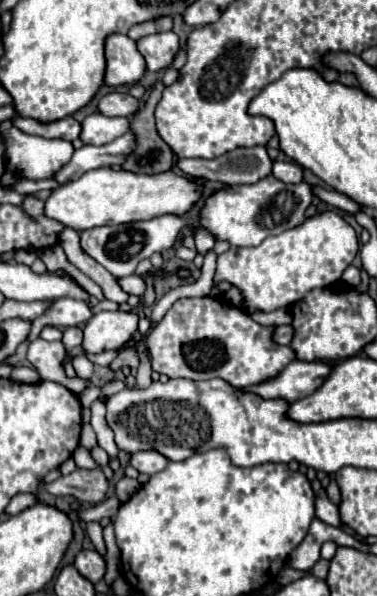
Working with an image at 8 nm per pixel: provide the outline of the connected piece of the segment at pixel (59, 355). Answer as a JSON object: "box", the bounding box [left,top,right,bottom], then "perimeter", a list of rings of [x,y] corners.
{"box":[27,339,89,395],"perimeter":[[[35,339],[33,345],[29,345],[27,361],[39,373],[41,379],[55,381],[55,383],[67,387],[69,391],[73,391],[75,395],[79,395],[89,387],[89,383],[79,379],[79,377],[67,377],[65,375],[65,371],[63,371],[65,355],[67,355],[67,351],[65,351],[61,341],[49,343],[49,341],[43,341],[43,339]]]}

